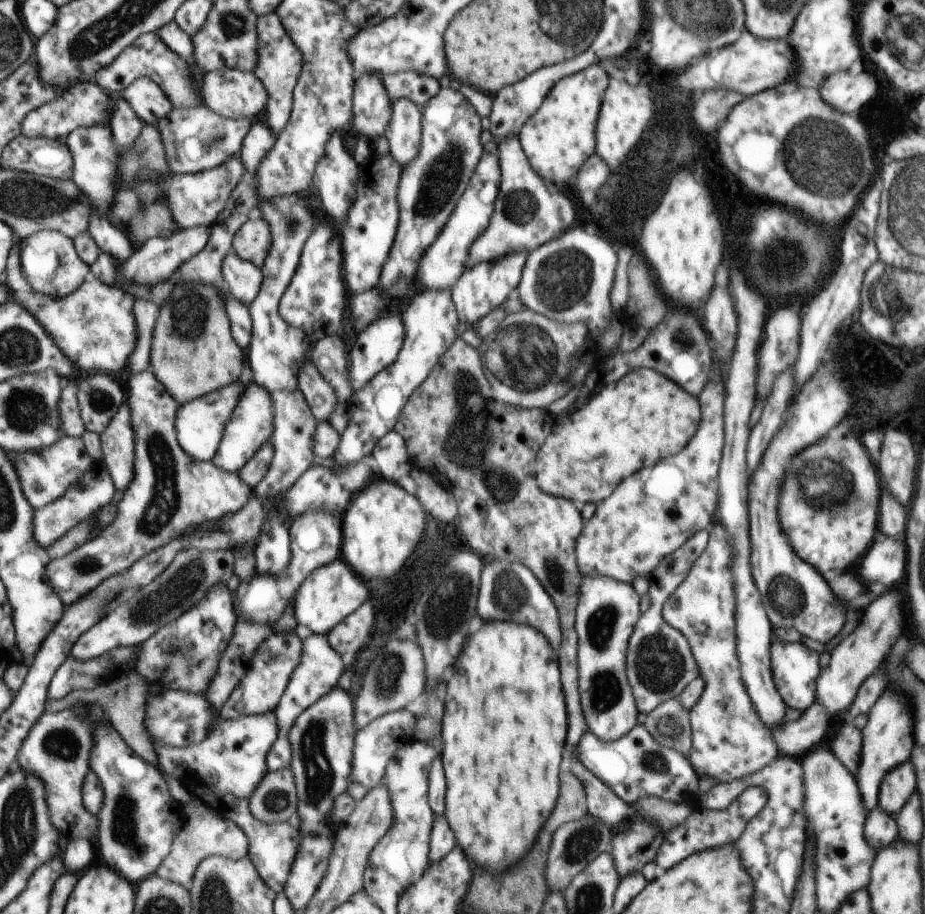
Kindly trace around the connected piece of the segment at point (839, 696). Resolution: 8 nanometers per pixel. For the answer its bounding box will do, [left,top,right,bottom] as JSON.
[816,590,906,718]

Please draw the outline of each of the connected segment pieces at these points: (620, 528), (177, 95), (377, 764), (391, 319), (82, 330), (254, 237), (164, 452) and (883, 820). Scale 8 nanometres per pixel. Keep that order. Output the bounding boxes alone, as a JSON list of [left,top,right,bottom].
[[575,362,726,584],[94,31,201,108],[350,709,416,788],[349,314,405,392],[3,241,138,373],[233,219,272,268],[46,369,253,607],[864,808,898,850]]

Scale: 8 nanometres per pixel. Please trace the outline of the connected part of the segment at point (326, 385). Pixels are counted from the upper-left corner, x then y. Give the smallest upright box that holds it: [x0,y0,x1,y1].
[298,360,338,422]

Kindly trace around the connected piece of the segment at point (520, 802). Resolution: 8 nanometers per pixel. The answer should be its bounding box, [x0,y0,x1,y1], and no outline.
[442,622,568,874]

